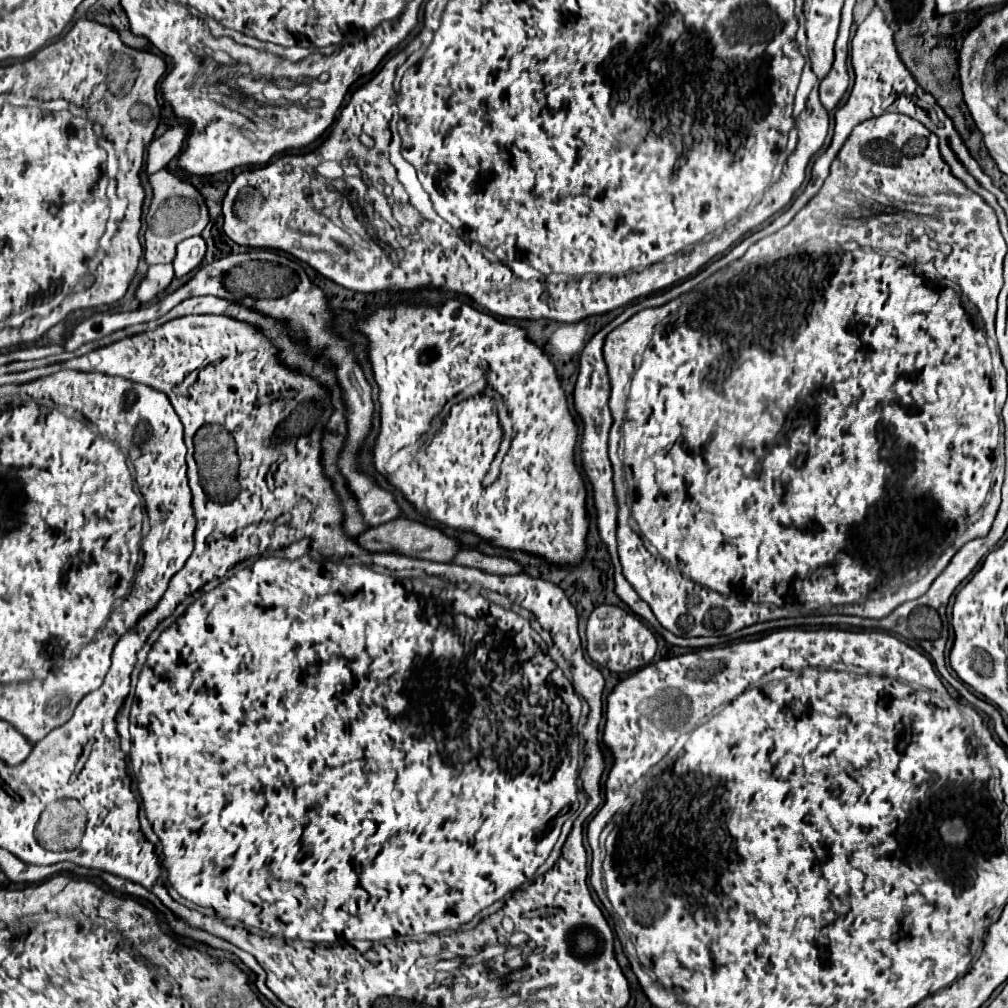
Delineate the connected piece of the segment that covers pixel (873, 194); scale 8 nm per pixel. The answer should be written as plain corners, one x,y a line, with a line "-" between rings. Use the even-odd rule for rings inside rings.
882,114
880,118
856,126
848,144
842,146
842,152
832,162
830,176
820,192
788,226
758,240
740,260
714,272
688,294
678,296
664,306
634,314
606,336
604,362
610,376
608,406
613,418
608,456
619,507
618,556
624,578
634,586
640,598
648,602
666,630
676,636
728,636
756,622
792,616
852,614
884,618
900,604
922,596
942,574
960,546
968,540
986,536
990,520
998,510
998,502
992,500
1000,496
990,495
997,467
1004,464
1005,469
1005,427
1000,412
996,410
996,390
990,382
992,356
980,314
992,310
992,316
996,316
996,298
1004,284
1005,255
1006,242
996,212
952,174
950,166
940,156
938,136
910,116
-
848,238
854,238
865,247
859,247
852,240
843,244
-
876,248
900,250
914,262
934,260
936,270
944,278
928,274
916,264
900,262
888,251
880,252
-
954,284
960,286
964,296
960,290
954,290
-
896,286
902,288
902,296
894,296
-
658,346
660,358
654,354
654,348
-
621,428
624,432
624,475
623,463
617,453

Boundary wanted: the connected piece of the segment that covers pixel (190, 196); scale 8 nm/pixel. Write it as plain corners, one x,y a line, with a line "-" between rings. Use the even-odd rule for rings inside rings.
166,168
150,174
152,184
152,204
146,214
148,230
144,234
144,258
148,264
160,264
160,262
174,262
176,258
176,246
190,238
202,234
206,224
210,222
208,206
204,196
200,196
200,190
192,186
184,176
178,172
168,172

